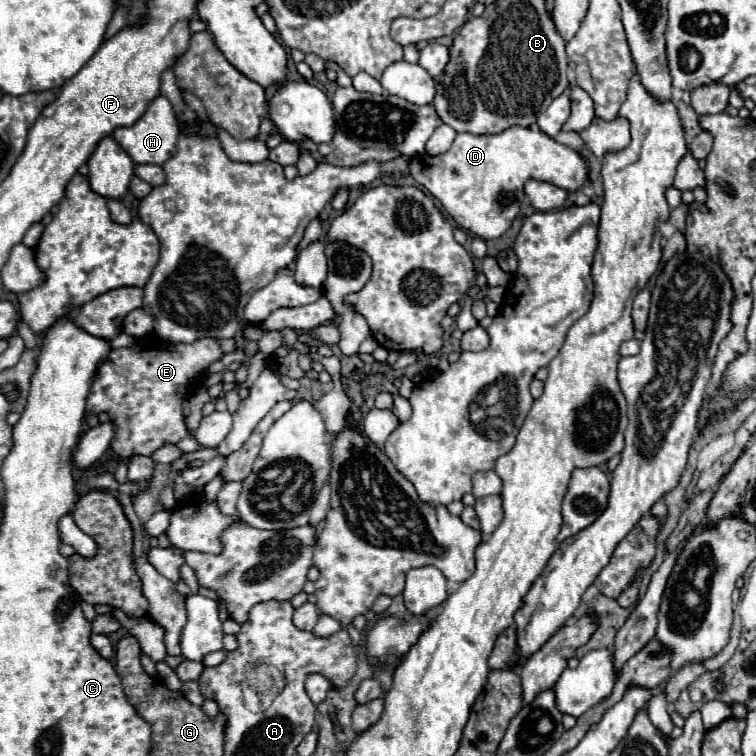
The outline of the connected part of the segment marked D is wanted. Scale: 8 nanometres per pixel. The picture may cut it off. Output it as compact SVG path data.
M514 125L496 135L458 133L452 147L446 153L440 153L440 155L422 153L414 159L420 163L420 167L412 169L412 177L442 203L442 207L452 215L458 227L482 239L496 239L512 225L514 217L518 215L524 183L528 179L548 181L566 191L576 191L578 187L582 187L582 183L588 177L588 165L578 153L556 143L554 139L550 139L546 133L542 133L536 127L520 127L520 125Z

